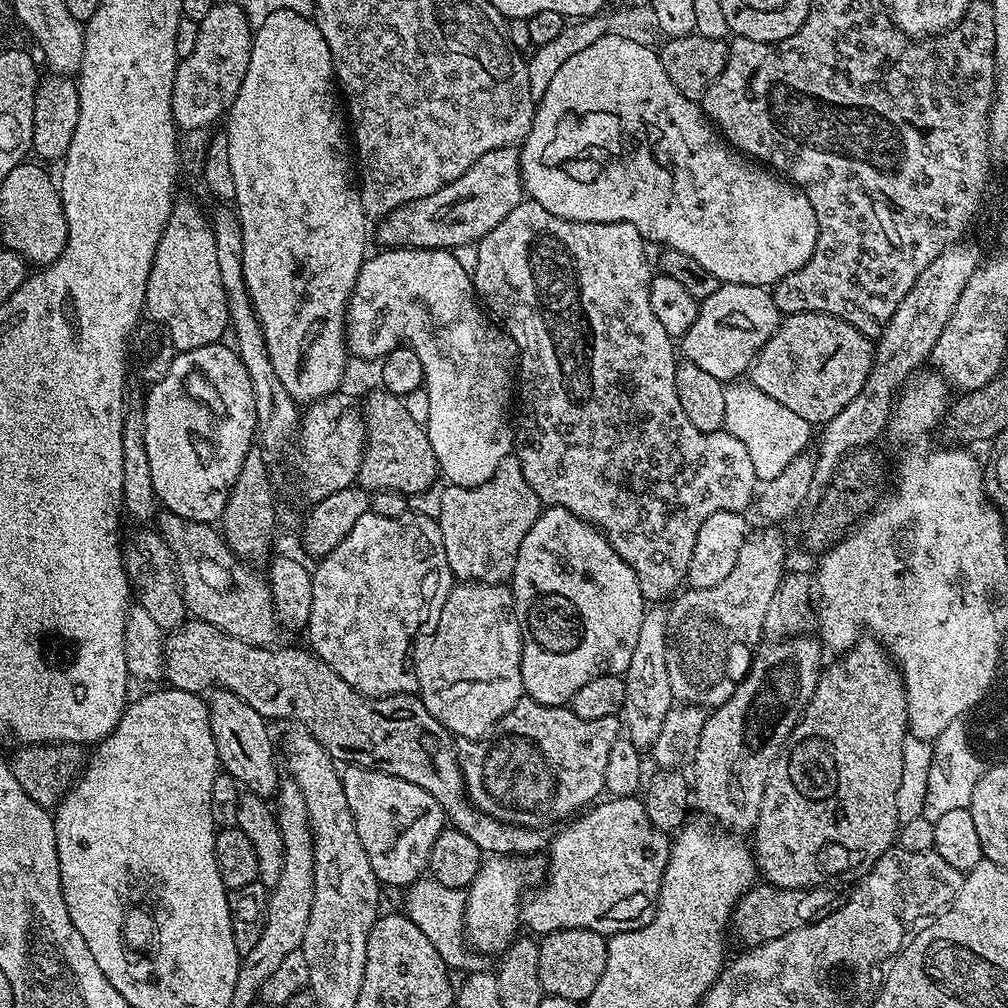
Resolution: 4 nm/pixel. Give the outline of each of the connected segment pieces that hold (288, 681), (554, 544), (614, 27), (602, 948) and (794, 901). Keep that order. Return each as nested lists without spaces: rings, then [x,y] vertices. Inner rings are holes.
[[[195,618],[185,619],[184,623],[179,624],[177,628],[171,629],[167,633],[164,642],[164,676],[167,683],[178,690],[186,690],[187,692],[203,693],[203,688],[211,689],[213,686],[223,686],[228,691],[238,694],[238,698],[242,698],[242,702],[246,702],[250,706],[254,706],[254,710],[258,710],[258,714],[262,714],[269,721],[275,720],[296,720],[299,727],[310,733],[320,745],[332,755],[332,759],[344,766],[354,768],[369,768],[375,772],[382,774],[390,774],[402,778],[406,782],[414,782],[414,786],[422,786],[422,790],[426,790],[426,794],[430,794],[430,798],[434,798],[434,802],[438,802],[438,806],[442,806],[447,823],[451,827],[456,828],[462,834],[466,834],[466,838],[470,838],[474,842],[474,846],[480,848],[481,853],[495,854],[497,856],[530,856],[540,854],[545,851],[552,843],[553,833],[547,827],[542,828],[523,828],[517,824],[507,824],[498,818],[494,818],[490,814],[486,814],[482,810],[478,810],[473,806],[472,801],[468,799],[468,792],[464,788],[464,775],[460,769],[460,757],[457,749],[452,748],[454,737],[452,733],[447,732],[442,726],[442,722],[438,722],[438,718],[434,718],[434,714],[430,714],[430,710],[426,710],[426,706],[421,702],[419,695],[405,694],[402,696],[363,696],[358,690],[351,688],[346,682],[342,682],[342,678],[338,678],[338,674],[334,674],[334,670],[330,670],[330,666],[326,666],[326,662],[322,662],[316,657],[315,652],[304,648],[280,648],[281,646],[265,646],[262,644],[247,644],[242,642],[242,638],[234,638],[230,634],[226,634],[222,630],[218,630],[218,626],[214,626],[205,620],[197,620]]]
[[[545,507],[540,516],[530,526],[530,534],[522,538],[522,546],[518,549],[518,562],[514,562],[514,574],[510,581],[514,606],[518,614],[518,622],[522,630],[522,682],[527,699],[537,700],[540,704],[567,705],[578,694],[581,686],[594,678],[602,678],[602,674],[619,676],[630,666],[630,658],[634,654],[634,646],[638,642],[638,630],[642,630],[642,618],[646,611],[646,597],[638,586],[638,578],[631,566],[610,546],[603,532],[582,518],[570,514],[565,508]]]
[[[651,5],[642,7],[619,7],[608,14],[607,12],[597,14],[592,17],[585,17],[568,25],[565,25],[560,35],[550,42],[537,47],[530,56],[527,66],[527,77],[529,79],[530,92],[533,99],[538,100],[546,92],[550,86],[551,79],[558,74],[558,70],[569,58],[579,52],[586,50],[591,43],[598,41],[598,39],[609,35],[620,38],[627,38],[632,42],[639,44],[651,45],[652,34],[657,31],[656,19]]]
[[[563,928],[549,932],[539,941],[538,978],[545,993],[558,998],[585,1001],[594,994],[594,986],[602,979],[602,970],[606,970],[608,941],[601,932],[585,928]]]
[[[767,882],[757,883],[745,892],[743,900],[736,905],[731,935],[736,935],[744,943],[743,947],[750,949],[774,942],[774,938],[782,938],[782,934],[790,934],[790,930],[802,930],[802,926],[810,926],[826,915],[824,892],[823,887],[779,888]]]

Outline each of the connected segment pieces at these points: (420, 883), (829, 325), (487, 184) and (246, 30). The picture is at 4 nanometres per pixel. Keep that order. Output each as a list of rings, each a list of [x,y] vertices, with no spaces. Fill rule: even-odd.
[[[422,878],[411,885],[405,895],[407,895],[405,913],[434,944],[434,948],[441,954],[449,969],[464,970],[463,973],[466,974],[485,969],[485,955],[472,951],[466,943],[464,914],[467,893],[463,889],[443,886],[431,878]]]
[[[799,312],[793,316],[784,316],[776,333],[769,338],[766,346],[762,346],[750,369],[750,383],[752,387],[774,398],[774,402],[782,402],[782,406],[794,410],[798,418],[806,418],[808,424],[823,426],[842,414],[842,410],[846,410],[846,406],[850,406],[850,402],[858,398],[872,369],[873,355],[873,341],[863,336],[853,324],[847,324],[830,314]]]
[[[519,147],[490,150],[490,154],[482,154],[478,162],[462,174],[462,178],[454,178],[442,190],[434,190],[434,194],[426,194],[426,198],[418,198],[409,204],[398,206],[390,214],[386,214],[375,225],[374,236],[381,249],[390,248],[447,248],[455,250],[467,244],[476,244],[514,210],[526,198],[524,183],[520,177]]]
[[[213,3],[199,25],[198,43],[190,58],[177,63],[174,74],[172,117],[176,119],[177,129],[184,132],[208,128],[219,116],[221,119],[232,107],[242,86],[242,78],[246,78],[246,66],[250,66],[254,26],[237,4]]]

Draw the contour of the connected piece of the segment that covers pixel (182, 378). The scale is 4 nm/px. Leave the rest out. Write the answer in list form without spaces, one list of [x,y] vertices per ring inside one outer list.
[[[221,342],[210,346],[198,346],[198,350],[176,352],[173,355],[173,360],[168,364],[168,369],[164,372],[164,377],[149,392],[147,390],[146,399],[144,400],[146,455],[150,460],[150,478],[154,482],[157,501],[167,511],[199,524],[212,524],[219,521],[220,515],[224,513],[228,492],[238,478],[238,470],[242,470],[242,462],[246,458],[246,454],[254,447],[254,437],[258,432],[256,403],[254,402],[254,390],[250,382],[250,374],[246,374],[246,366],[242,366],[240,355],[237,354],[235,347],[228,345],[227,348],[226,345],[227,343]]]

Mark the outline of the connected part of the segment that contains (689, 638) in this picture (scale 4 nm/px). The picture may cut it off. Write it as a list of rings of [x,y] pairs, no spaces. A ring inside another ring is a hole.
[[[764,526],[761,529],[761,532],[753,531],[748,540],[742,542],[742,550],[738,554],[734,570],[730,570],[730,575],[718,582],[718,586],[710,586],[706,590],[688,588],[671,601],[668,613],[666,670],[670,670],[670,690],[673,697],[681,704],[692,704],[705,710],[715,710],[725,704],[737,686],[737,681],[732,680],[732,672],[728,669],[728,651],[736,643],[759,645],[760,636],[765,635],[766,610],[770,607],[774,590],[778,590],[778,582],[784,577],[786,565],[784,536],[779,532],[781,529],[776,526]]]

